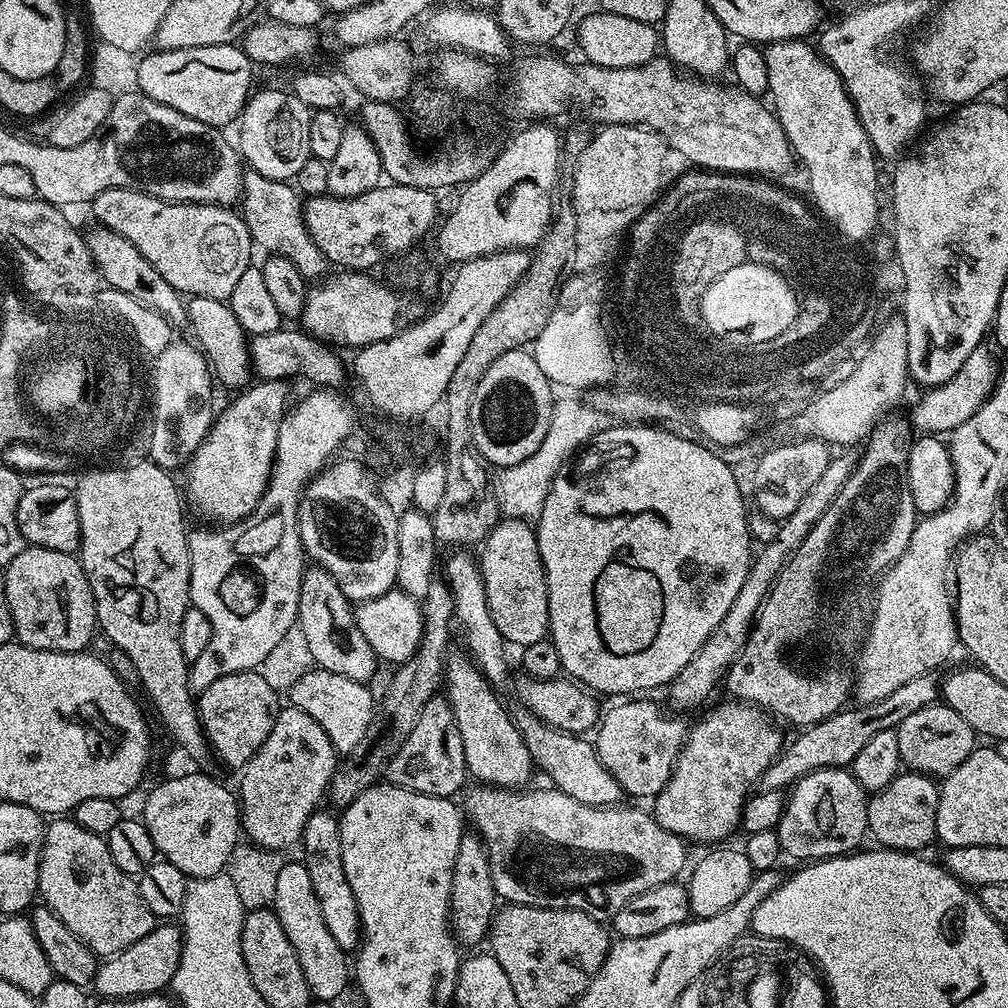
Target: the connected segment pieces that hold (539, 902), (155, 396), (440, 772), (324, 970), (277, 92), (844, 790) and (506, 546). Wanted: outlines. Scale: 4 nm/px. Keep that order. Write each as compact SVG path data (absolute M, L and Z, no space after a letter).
M477 783L476 788L467 789L468 797L462 800L462 812L467 823L472 824L481 840L484 842L484 849L488 851L490 862L490 878L494 882L494 890L501 901L509 904L525 904L526 906L538 906L539 908L573 908L582 910L586 914L597 918L611 918L616 915L626 902L638 898L638 894L646 894L646 890L654 890L654 886L662 886L671 883L677 876L686 862L685 841L680 836L670 834L656 821L651 811L643 812L640 808L624 808L625 806L613 806L610 808L599 808L598 806L586 806L578 802L578 798L570 798L565 792L558 791L554 786L548 788L536 788L533 792L524 792L523 787L518 788L497 788L491 784Z
M173 342L166 346L154 358L156 369L152 372L152 392L150 388L150 404L152 400L152 453L150 459L159 468L176 470L176 467L187 465L198 446L204 441L209 430L212 429L214 408L212 412L213 373L205 354L195 343L179 344Z
M443 695L431 696L418 718L418 726L410 730L406 742L402 742L400 749L388 761L387 783L414 790L418 794L452 798L460 787L465 787L464 780L468 779L462 734L458 734L458 722L454 722L452 708Z
M299 859L282 864L270 907L276 913L278 922L282 922L282 930L286 930L286 938L290 938L294 954L298 954L298 962L302 962L302 974L306 974L306 986L310 986L313 997L339 1001L344 987L350 984L350 960L344 957L347 956L345 949L334 942L326 927L322 910L318 907L318 898L314 894L314 885L310 883L310 874Z
M264 88L253 91L238 117L240 144L238 152L249 169L271 180L291 181L302 170L310 150L310 118L312 112L291 90Z
M819 768L803 776L797 784L793 784L786 796L784 812L774 831L778 834L780 851L785 857L796 862L815 862L829 860L832 856L847 856L855 852L869 835L868 801L862 785L853 778L848 768Z
M504 518L493 523L491 532L485 537L479 549L478 563L484 579L486 602L490 606L490 618L494 618L494 626L504 635L509 645L523 646L530 642L538 642L548 636L548 587L544 577L542 558L538 554L535 527L526 520Z

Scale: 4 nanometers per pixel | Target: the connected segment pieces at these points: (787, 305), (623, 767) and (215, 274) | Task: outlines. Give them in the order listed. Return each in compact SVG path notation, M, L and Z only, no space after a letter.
M766 264L736 265L713 281L701 298L701 317L716 328L716 332L742 330L747 338L756 342L777 338L797 323L796 315L802 311L801 301L788 285L783 271Z
M628 698L613 703L616 705L609 712L607 709L598 721L594 747L602 766L618 778L629 797L654 798L664 789L666 782L670 782L690 728L687 723L684 725L680 717L683 715L664 716L663 710L654 701L644 699L648 698Z
M111 188L102 190L102 194L92 199L90 211L97 225L122 234L122 238L132 243L138 254L142 254L142 258L146 258L146 262L150 262L150 266L170 282L170 286L188 298L201 296L227 301L238 278L242 278L253 263L254 245L243 215L223 204L175 204L172 200L163 200L138 190Z

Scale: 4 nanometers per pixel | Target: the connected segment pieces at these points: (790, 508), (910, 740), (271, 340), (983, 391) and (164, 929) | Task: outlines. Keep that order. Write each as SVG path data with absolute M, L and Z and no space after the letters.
M796 438L791 442L777 443L775 446L777 448L761 454L760 461L752 472L752 488L756 491L755 511L759 515L781 521L785 516L794 514L794 509L801 504L810 486L814 486L814 482L818 482L819 476L826 471L833 453L827 443L817 438L810 440Z
M937 702L926 706L916 713L910 714L906 722L895 728L898 738L898 754L901 765L913 772L923 772L933 778L943 778L950 775L978 746L978 737L975 730L951 708L949 704Z
M281 326L276 332L270 334L258 334L251 337L251 371L260 380L283 380L291 381L291 376L305 376L308 380L313 380L313 385L320 388L339 389L340 383L346 376L346 364L339 360L333 349L327 343L321 342L315 336L309 336L303 330Z
M981 342L970 354L970 358L962 362L954 378L923 393L925 396L913 406L912 416L910 415L910 423L917 433L951 434L955 428L962 426L962 422L966 422L966 418L970 418L970 414L974 414L982 406L982 402L986 402L988 396L992 395L998 379L998 367L996 368L997 353L989 348L987 343Z
M157 923L150 934L146 934L146 938L138 938L138 942L134 942L117 956L107 957L96 969L94 988L101 992L99 995L109 1000L126 1000L133 996L163 993L171 985L174 970L178 970L184 945L181 929L172 924L175 923Z

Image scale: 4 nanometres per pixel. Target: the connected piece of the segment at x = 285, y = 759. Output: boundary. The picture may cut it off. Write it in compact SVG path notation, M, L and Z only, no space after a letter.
M284 706L277 711L276 721L266 734L266 742L258 746L254 758L246 762L240 776L238 799L242 817L242 832L249 841L255 842L263 849L283 850L291 844L299 845L304 835L306 822L317 811L320 799L325 799L332 783L332 776L338 767L338 753L332 745L332 736L323 728L321 721L315 716L291 706Z

